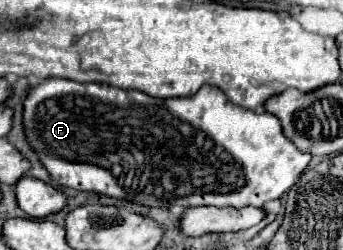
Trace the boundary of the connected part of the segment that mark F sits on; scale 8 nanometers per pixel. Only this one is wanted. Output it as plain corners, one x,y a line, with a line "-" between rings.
50,78
44,84
36,86
30,90
26,102
24,102
24,128
26,128
26,138
34,146
34,150
40,156
40,162
44,168
50,172
52,178
56,178
62,186
70,186
76,190
88,190
88,192
98,192
114,198
128,198
138,204
146,206
182,206
182,208
192,208
192,206
234,206
242,208
246,204
250,206
262,206
270,200
282,198
300,178
312,156
308,152
298,152
290,140
282,134
280,120
276,120
270,112
256,114
252,110
240,108
230,104
226,96
218,88
200,88
192,98
152,98
148,94
142,94
138,90
122,90
122,88
112,88
104,84
78,84
72,80
60,80
60,78

